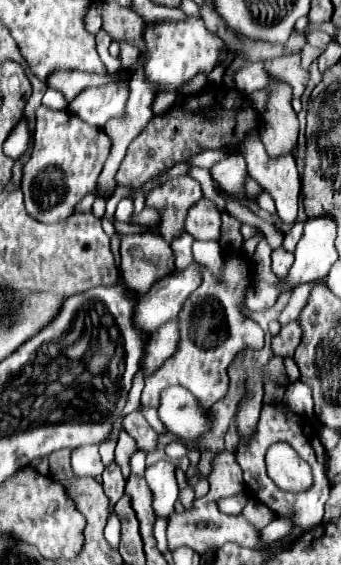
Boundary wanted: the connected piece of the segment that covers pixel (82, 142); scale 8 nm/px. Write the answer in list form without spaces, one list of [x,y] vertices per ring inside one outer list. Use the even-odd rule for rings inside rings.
[[[41,105],[37,109],[33,153],[23,167],[21,181],[27,213],[43,223],[67,219],[73,213],[73,205],[95,189],[109,151],[111,137],[103,129],[91,129],[91,125],[69,115],[69,111],[55,111]]]

